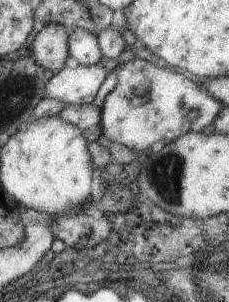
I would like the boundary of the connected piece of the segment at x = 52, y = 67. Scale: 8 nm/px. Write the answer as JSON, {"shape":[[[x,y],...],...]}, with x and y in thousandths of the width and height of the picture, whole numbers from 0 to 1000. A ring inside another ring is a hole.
{"shape":[[[205,79],[153,119],[135,179],[144,199],[223,238],[258,238],[301,185],[297,119],[306,106],[266,79]]]}

